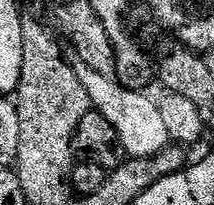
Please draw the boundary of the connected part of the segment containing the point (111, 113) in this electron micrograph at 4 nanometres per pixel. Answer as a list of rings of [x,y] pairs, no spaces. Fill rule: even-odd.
[[[89,68],[83,69],[81,75],[91,107],[99,110],[108,120],[112,120],[112,128],[120,132],[120,140],[129,157],[150,158],[165,146],[171,145],[172,139],[164,116],[160,114],[160,105],[149,98],[149,93],[129,90],[127,86],[120,85],[117,77],[101,74]]]

